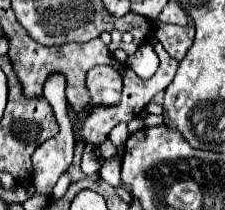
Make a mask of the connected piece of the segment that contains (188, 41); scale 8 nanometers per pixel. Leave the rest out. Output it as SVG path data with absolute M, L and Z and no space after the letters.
M153 21L153 35L157 37L157 41L165 47L165 51L181 61L185 57L185 53L189 51L189 47L193 45L193 37L195 37L195 27L193 25L169 25L169 23L161 23L161 21Z

